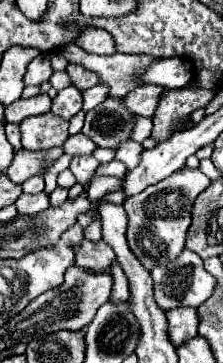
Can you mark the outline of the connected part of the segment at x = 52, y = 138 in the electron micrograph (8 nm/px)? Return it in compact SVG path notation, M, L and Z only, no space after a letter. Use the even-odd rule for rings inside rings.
M53 113L27 117L21 121L21 143L25 149L51 149L61 147L67 139L67 121Z

